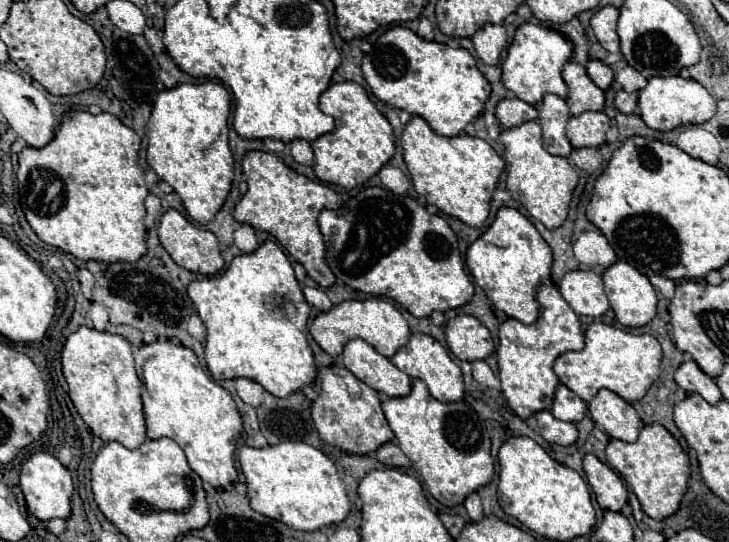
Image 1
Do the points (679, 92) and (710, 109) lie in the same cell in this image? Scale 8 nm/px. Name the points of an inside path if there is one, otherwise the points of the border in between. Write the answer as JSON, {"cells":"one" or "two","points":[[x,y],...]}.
{"cells":"one","points":[[697,96]]}

